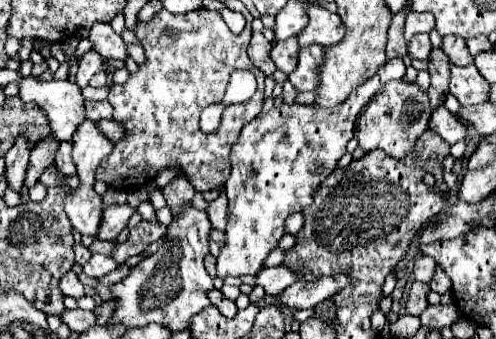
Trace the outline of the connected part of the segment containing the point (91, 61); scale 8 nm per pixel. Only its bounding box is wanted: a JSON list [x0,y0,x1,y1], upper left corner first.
[75,51,103,89]

